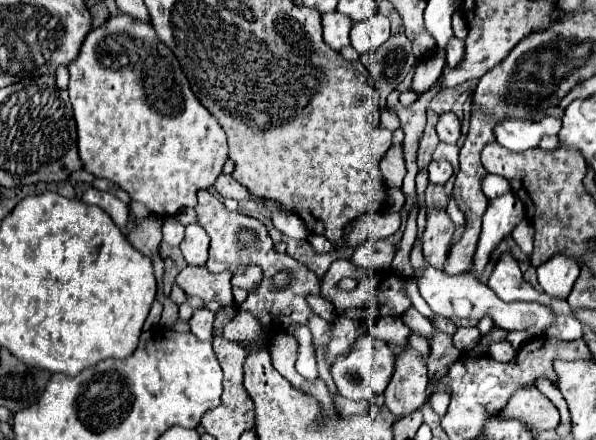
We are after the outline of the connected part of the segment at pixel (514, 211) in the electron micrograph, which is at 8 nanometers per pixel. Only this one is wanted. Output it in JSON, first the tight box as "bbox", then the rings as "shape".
{"bbox":[473,193,525,277],"shape":[[[505,193],[497,199],[489,201],[489,207],[483,215],[483,231],[479,237],[479,245],[473,257],[473,271],[477,271],[477,277],[481,277],[485,265],[489,263],[489,257],[493,249],[507,237],[511,231],[525,219],[523,203],[513,195]]]}

